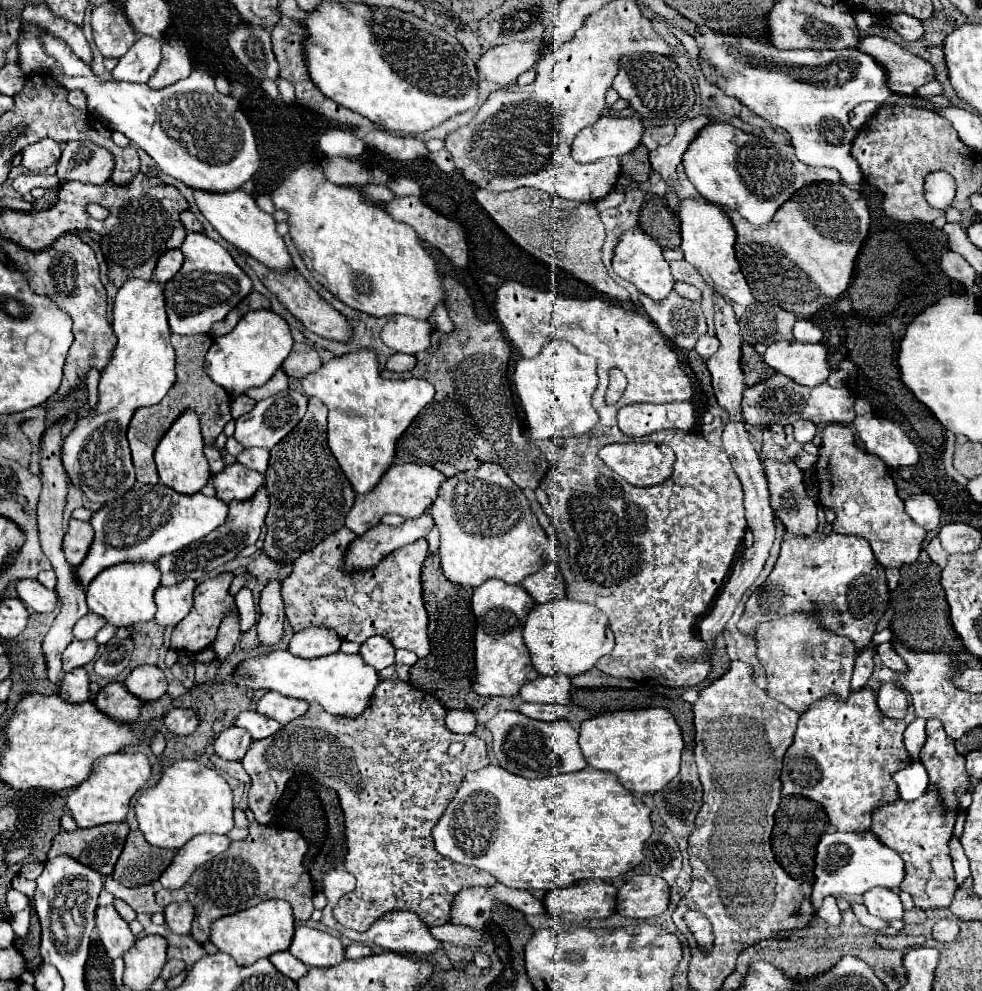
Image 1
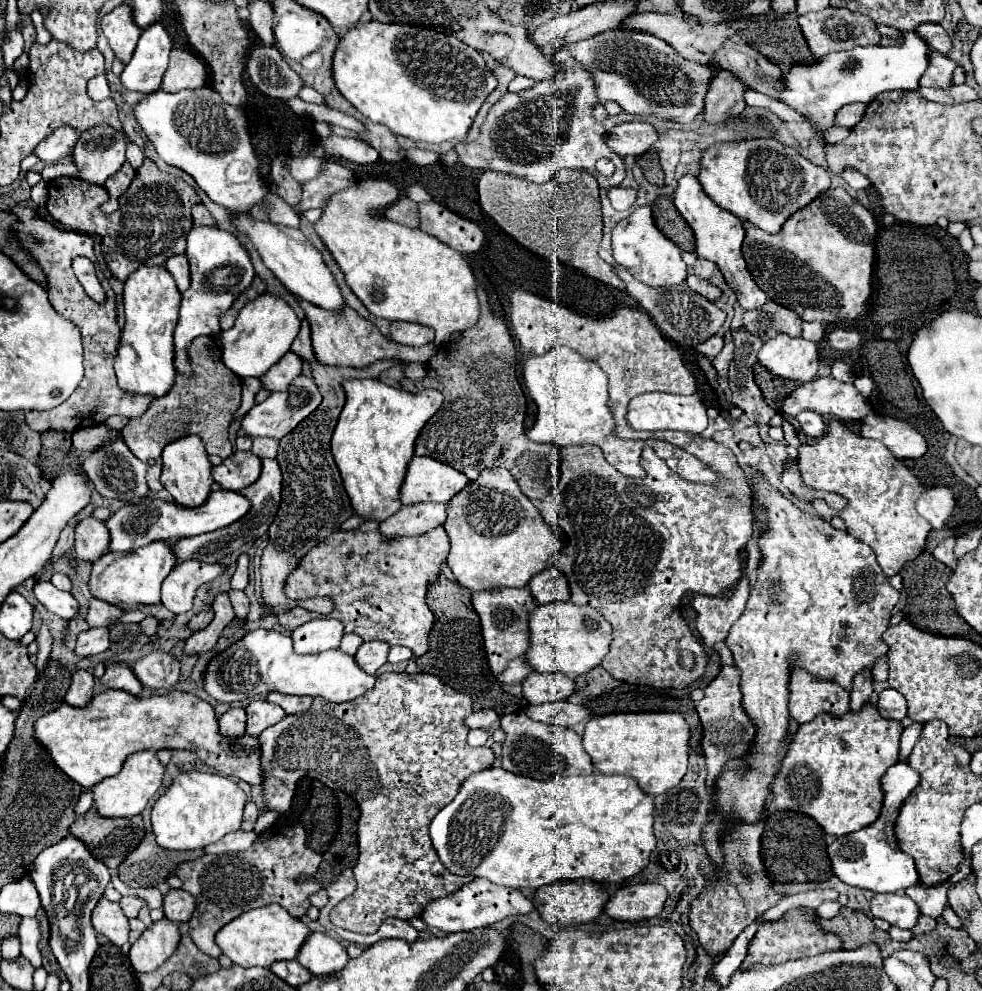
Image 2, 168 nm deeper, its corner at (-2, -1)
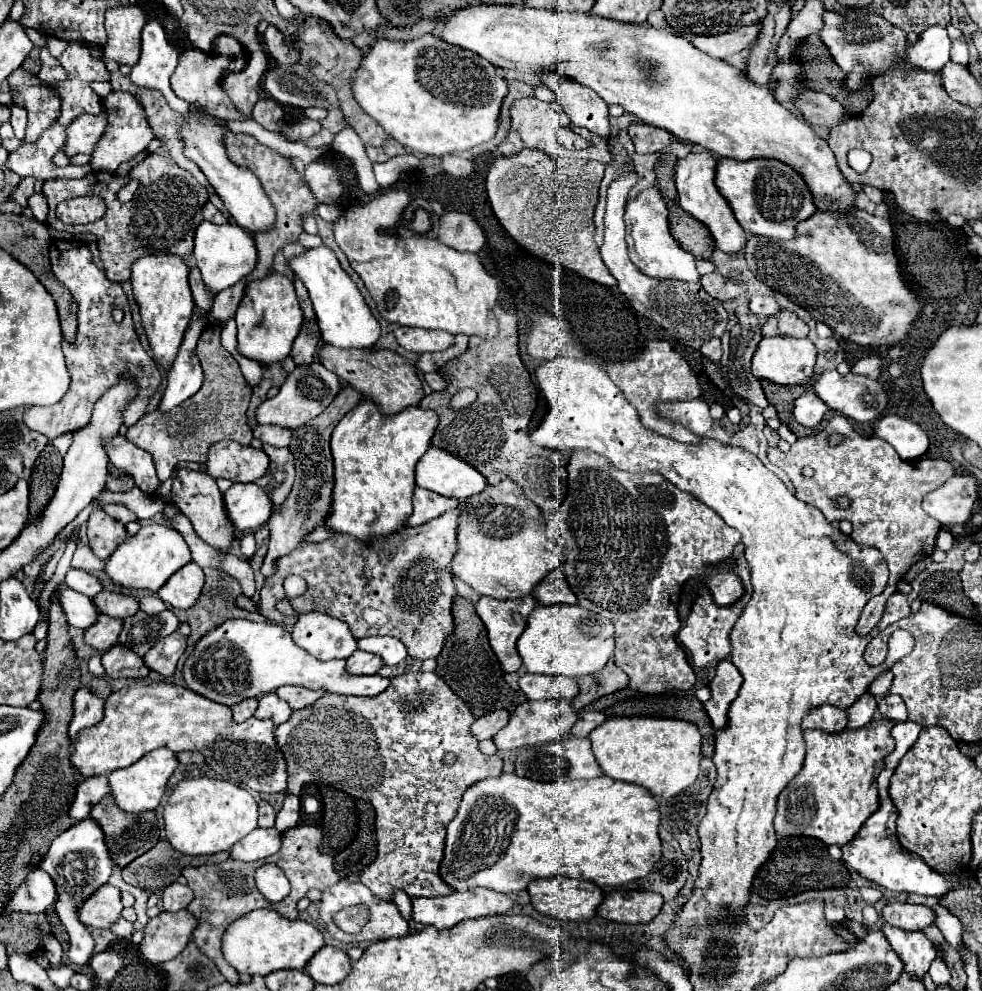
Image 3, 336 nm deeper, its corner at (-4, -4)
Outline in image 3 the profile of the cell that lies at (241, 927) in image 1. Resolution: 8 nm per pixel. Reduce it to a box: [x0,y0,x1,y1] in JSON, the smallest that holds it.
[223,909,325,975]

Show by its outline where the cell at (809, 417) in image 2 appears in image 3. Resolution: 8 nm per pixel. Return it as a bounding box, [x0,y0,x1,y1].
[795,389,827,427]

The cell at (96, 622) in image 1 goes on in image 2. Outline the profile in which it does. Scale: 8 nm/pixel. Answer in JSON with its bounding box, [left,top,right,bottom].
[87,598,123,628]

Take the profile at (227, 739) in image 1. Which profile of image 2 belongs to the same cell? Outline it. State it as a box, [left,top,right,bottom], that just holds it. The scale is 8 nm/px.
[219,708,245,738]

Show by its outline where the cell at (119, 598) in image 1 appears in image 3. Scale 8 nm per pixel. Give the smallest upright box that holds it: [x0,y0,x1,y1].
[105,525,191,591]

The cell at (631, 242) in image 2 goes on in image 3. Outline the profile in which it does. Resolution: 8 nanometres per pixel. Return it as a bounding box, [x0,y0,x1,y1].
[625,187,699,281]

